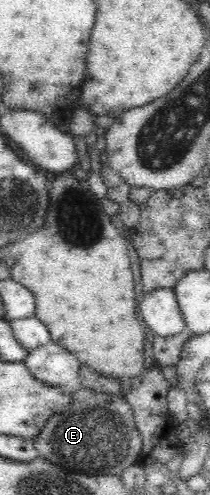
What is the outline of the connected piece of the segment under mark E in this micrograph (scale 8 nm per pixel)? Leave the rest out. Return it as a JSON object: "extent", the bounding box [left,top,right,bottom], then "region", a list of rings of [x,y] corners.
{"extent":[33,387,142,476],"region":[[[84,387],[66,394],[70,396],[68,407],[52,413],[33,438],[38,455],[62,469],[90,476],[118,475],[122,469],[136,465],[142,436],[134,426],[132,408],[126,399],[120,393],[98,393]]]}

